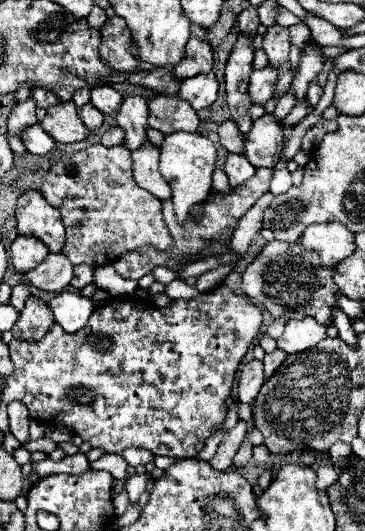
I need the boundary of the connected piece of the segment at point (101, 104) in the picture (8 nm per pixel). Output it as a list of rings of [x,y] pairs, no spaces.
[[[101,85],[99,89],[91,91],[91,105],[95,105],[105,115],[115,113],[121,103],[123,103],[123,95],[115,91],[111,85]]]

